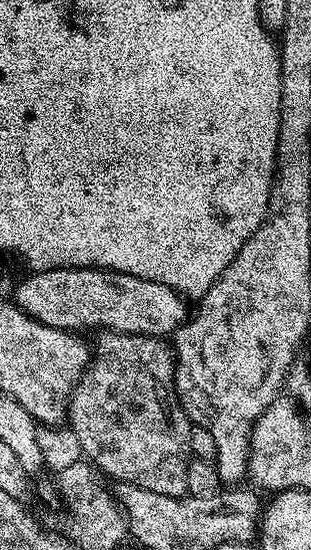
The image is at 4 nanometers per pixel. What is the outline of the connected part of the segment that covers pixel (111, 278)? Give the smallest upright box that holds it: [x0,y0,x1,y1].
[16,269,190,339]

